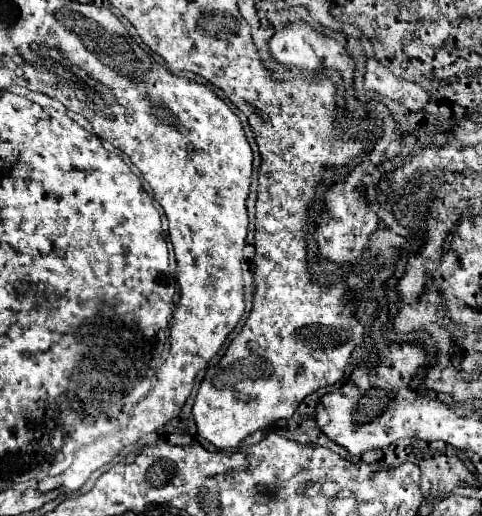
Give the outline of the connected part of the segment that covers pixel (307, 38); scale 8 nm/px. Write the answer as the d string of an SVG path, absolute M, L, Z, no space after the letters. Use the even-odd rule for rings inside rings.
M296 19L274 33L274 37L270 39L270 53L282 65L292 65L308 71L320 69L328 53L336 57L346 57L346 63L352 63L352 89L354 89L356 63L350 51L336 39L330 39L314 31L302 19Z

